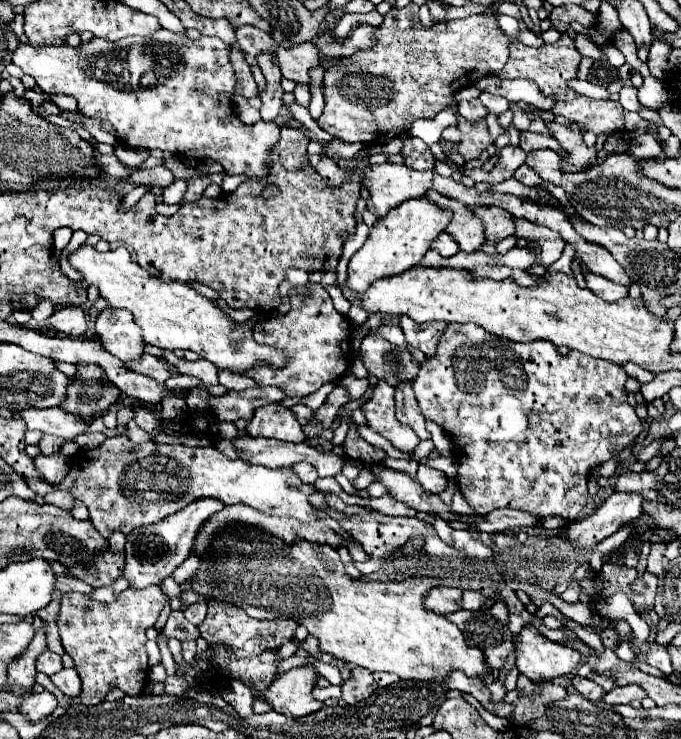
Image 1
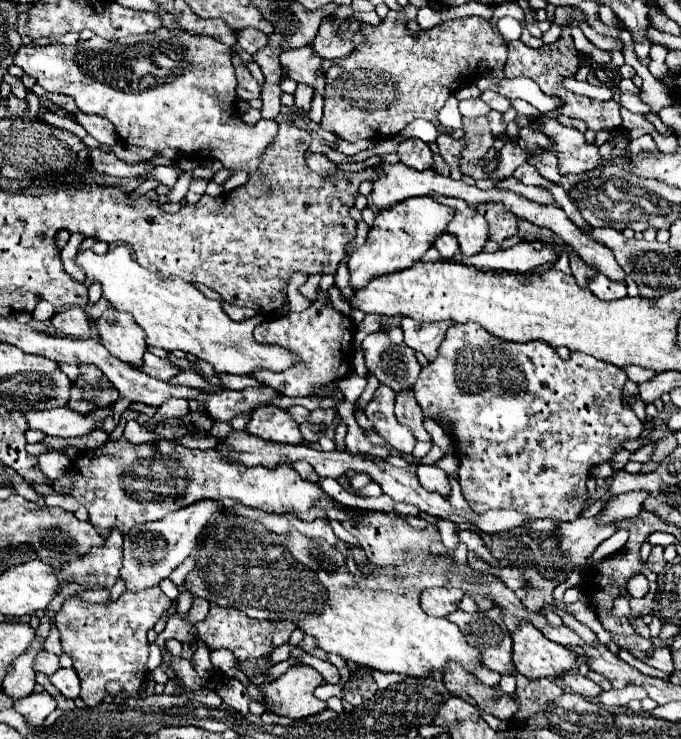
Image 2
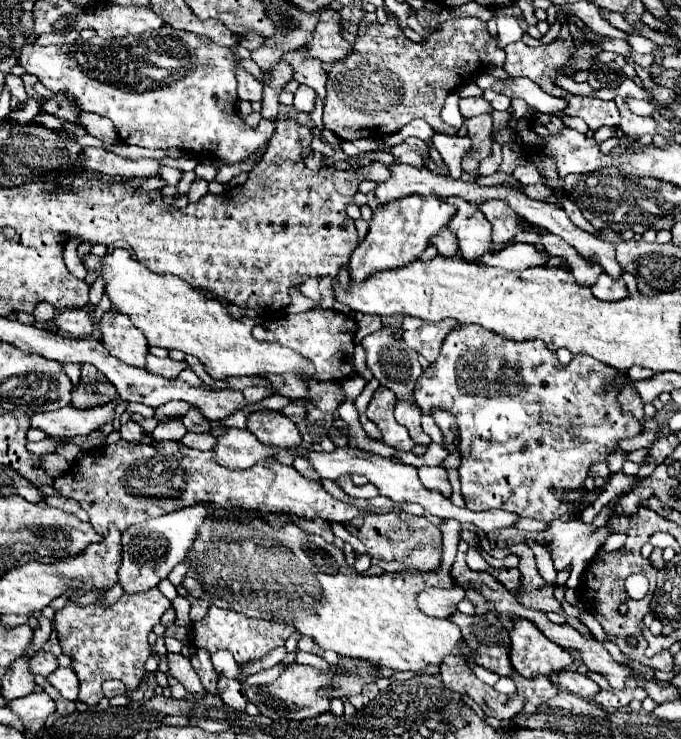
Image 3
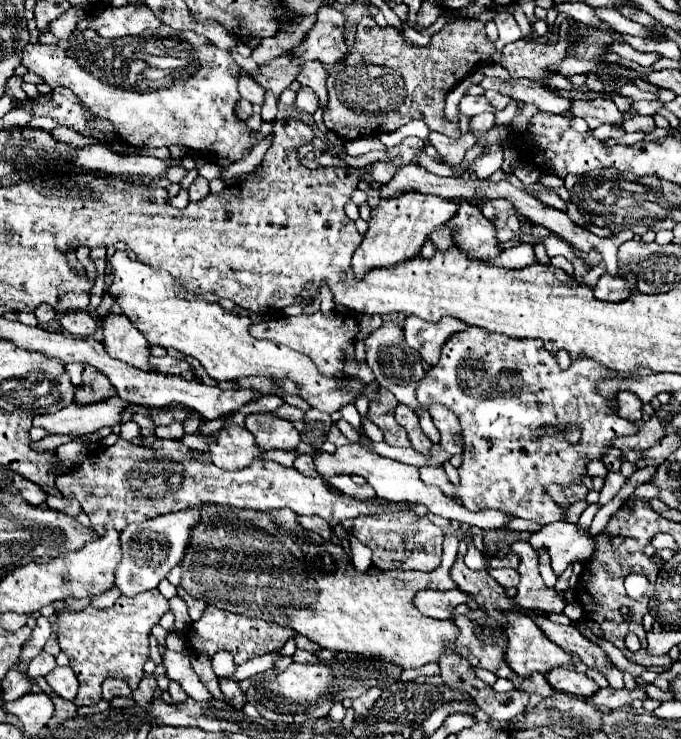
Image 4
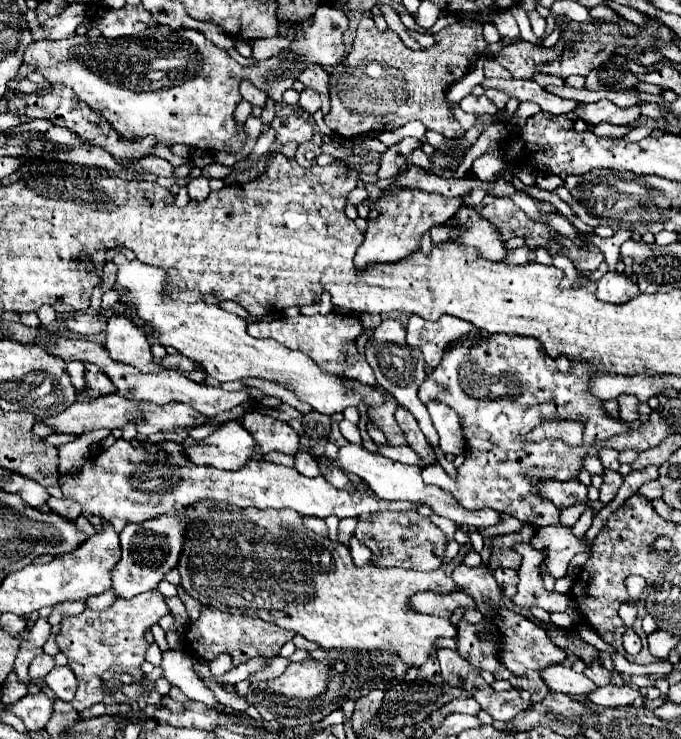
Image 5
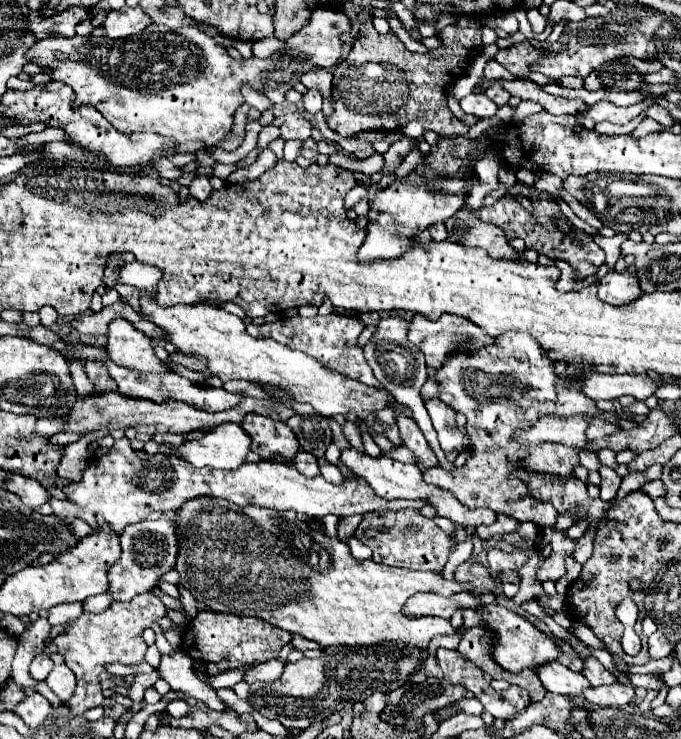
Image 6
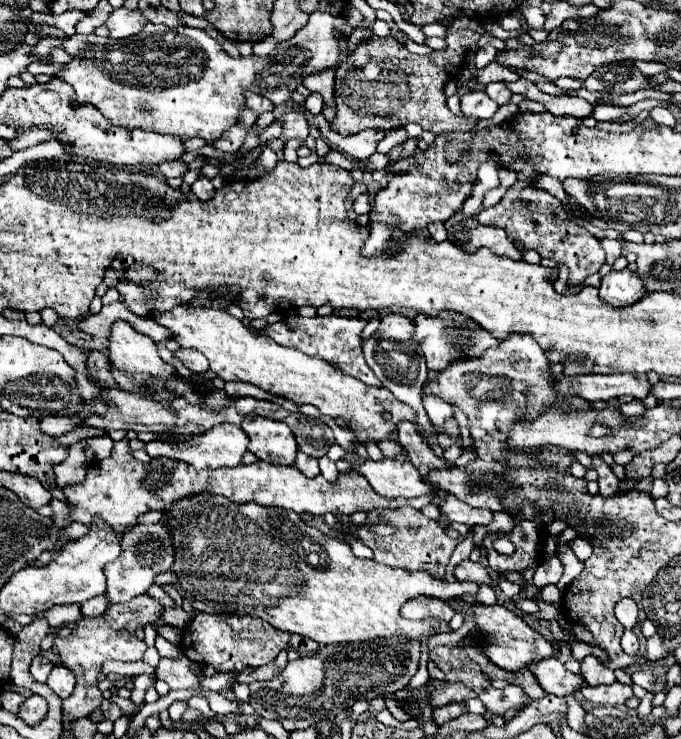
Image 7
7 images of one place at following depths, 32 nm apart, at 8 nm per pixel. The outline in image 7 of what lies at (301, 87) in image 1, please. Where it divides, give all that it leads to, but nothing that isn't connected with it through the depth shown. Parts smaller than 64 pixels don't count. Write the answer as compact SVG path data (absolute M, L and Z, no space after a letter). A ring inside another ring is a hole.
M310 92L308 98L304 100L304 108L312 114L318 114L322 110L322 96L318 92Z

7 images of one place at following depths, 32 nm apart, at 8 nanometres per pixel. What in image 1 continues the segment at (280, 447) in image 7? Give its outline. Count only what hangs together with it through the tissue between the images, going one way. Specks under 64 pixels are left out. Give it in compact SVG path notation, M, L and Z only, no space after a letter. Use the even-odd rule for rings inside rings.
M280 404L260 408L256 416L248 422L246 432L254 438L262 436L262 438L276 438L284 442L304 442L306 440L302 424L296 420L294 412Z

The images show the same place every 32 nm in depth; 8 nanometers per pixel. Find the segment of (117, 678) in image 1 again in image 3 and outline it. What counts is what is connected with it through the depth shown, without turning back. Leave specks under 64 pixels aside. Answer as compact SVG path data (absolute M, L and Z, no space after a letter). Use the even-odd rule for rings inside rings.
M158 588L138 594L122 594L112 606L88 604L80 606L72 600L56 612L54 626L60 636L62 652L70 656L72 670L80 680L78 700L88 706L98 706L104 698L102 684L106 680L122 680L128 692L134 692L146 674L146 660L150 656L148 632L160 622L166 612L166 596Z

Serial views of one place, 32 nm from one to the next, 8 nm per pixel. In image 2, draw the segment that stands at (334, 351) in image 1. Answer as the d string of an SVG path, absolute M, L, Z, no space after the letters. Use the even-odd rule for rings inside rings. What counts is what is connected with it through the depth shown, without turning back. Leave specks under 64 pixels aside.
M318 288L318 298L312 300L312 304L306 310L290 312L288 316L278 316L278 318L266 320L254 328L256 342L276 344L276 346L290 350L292 354L298 356L298 364L290 366L284 372L256 370L256 372L252 372L252 376L258 382L282 392L284 396L310 396L322 384L340 380L350 372L348 352L350 352L350 340L352 340L354 330L356 330L354 322L352 322L352 332L350 332L350 318L336 312L332 308L328 294Z

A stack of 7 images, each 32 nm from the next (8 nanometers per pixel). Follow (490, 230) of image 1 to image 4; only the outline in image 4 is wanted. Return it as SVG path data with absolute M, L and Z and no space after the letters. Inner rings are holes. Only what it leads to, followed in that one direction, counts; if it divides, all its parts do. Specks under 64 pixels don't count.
M488 200L480 206L482 214L494 224L496 228L496 240L502 244L502 242L508 242L512 240L516 234L534 234L536 238L544 238L548 236L550 232L544 228L544 226L536 226L532 222L528 222L524 216L520 216L512 204L508 204L508 200Z

